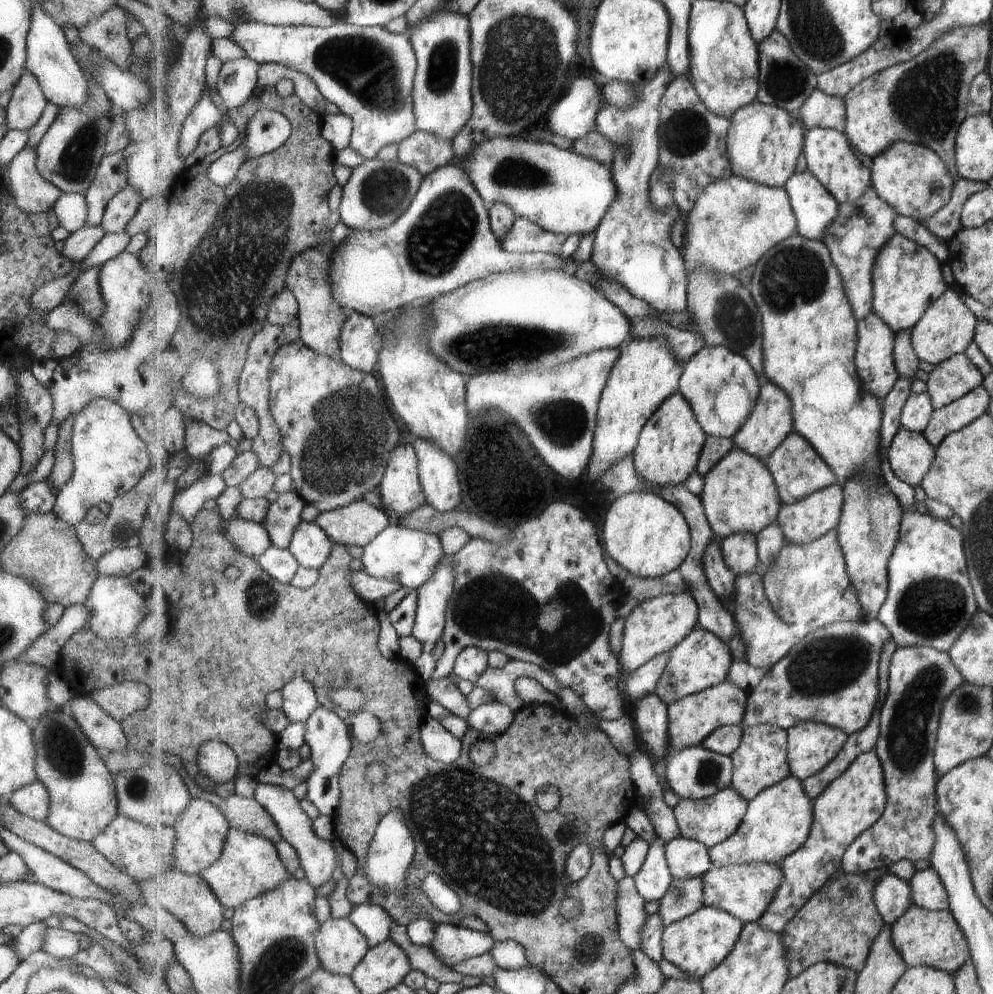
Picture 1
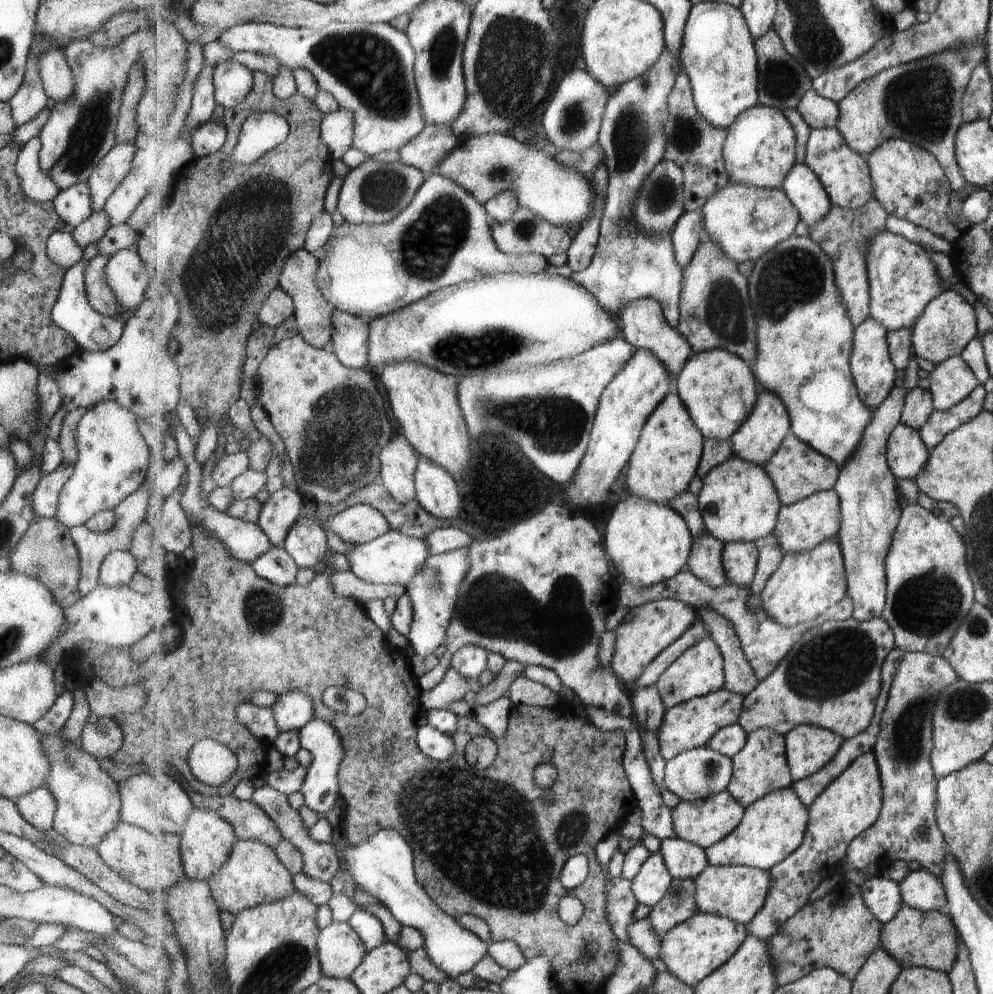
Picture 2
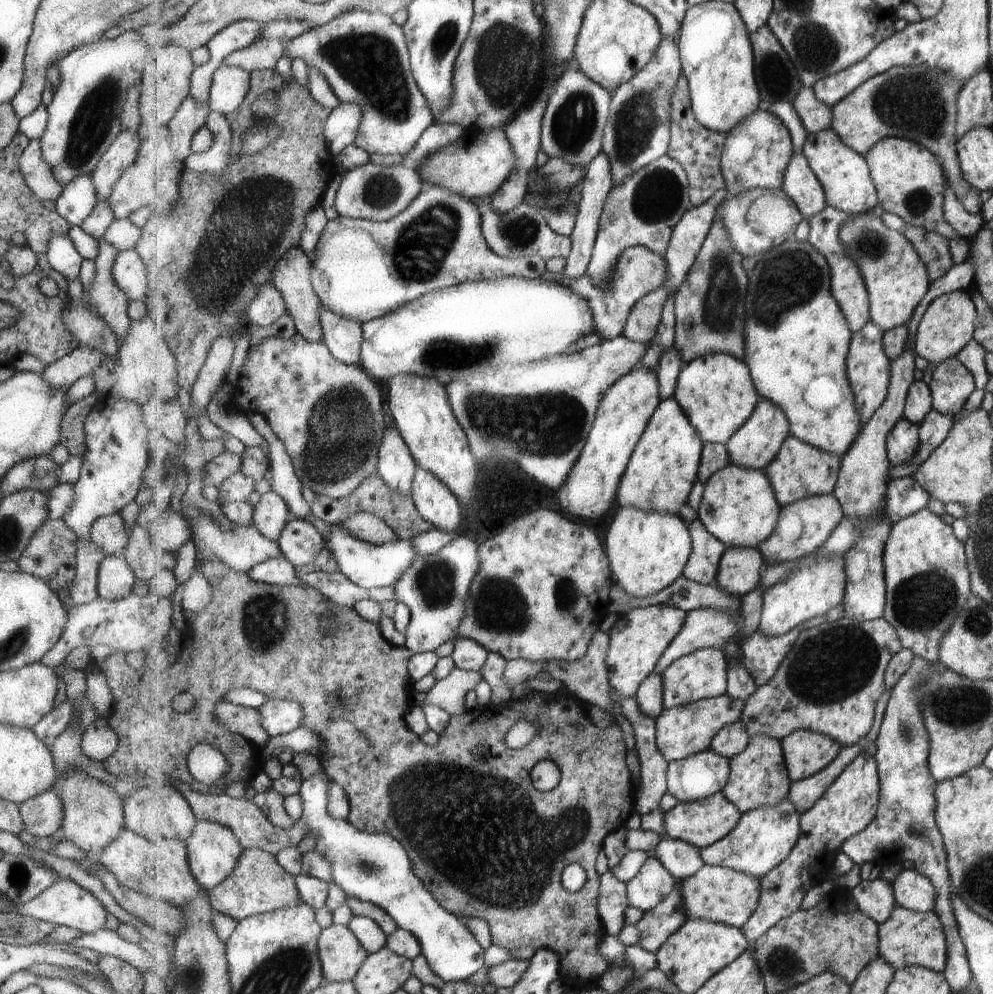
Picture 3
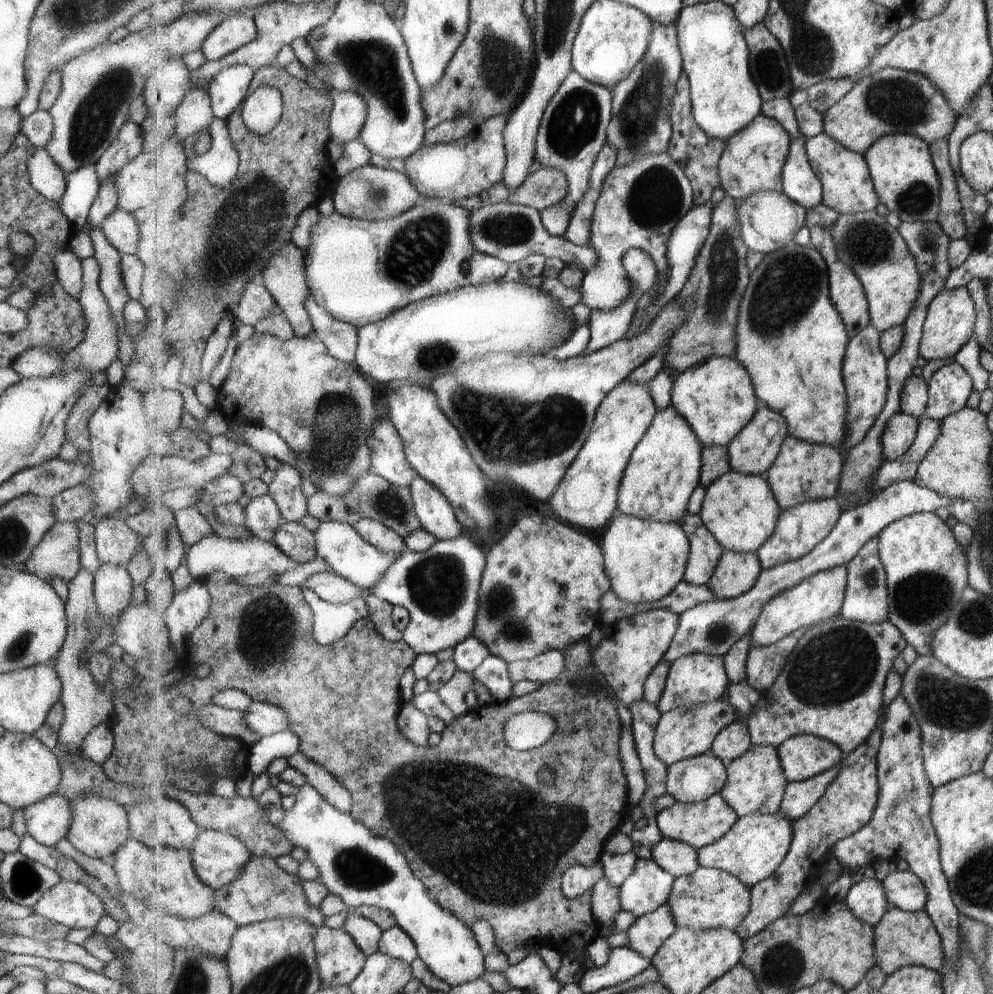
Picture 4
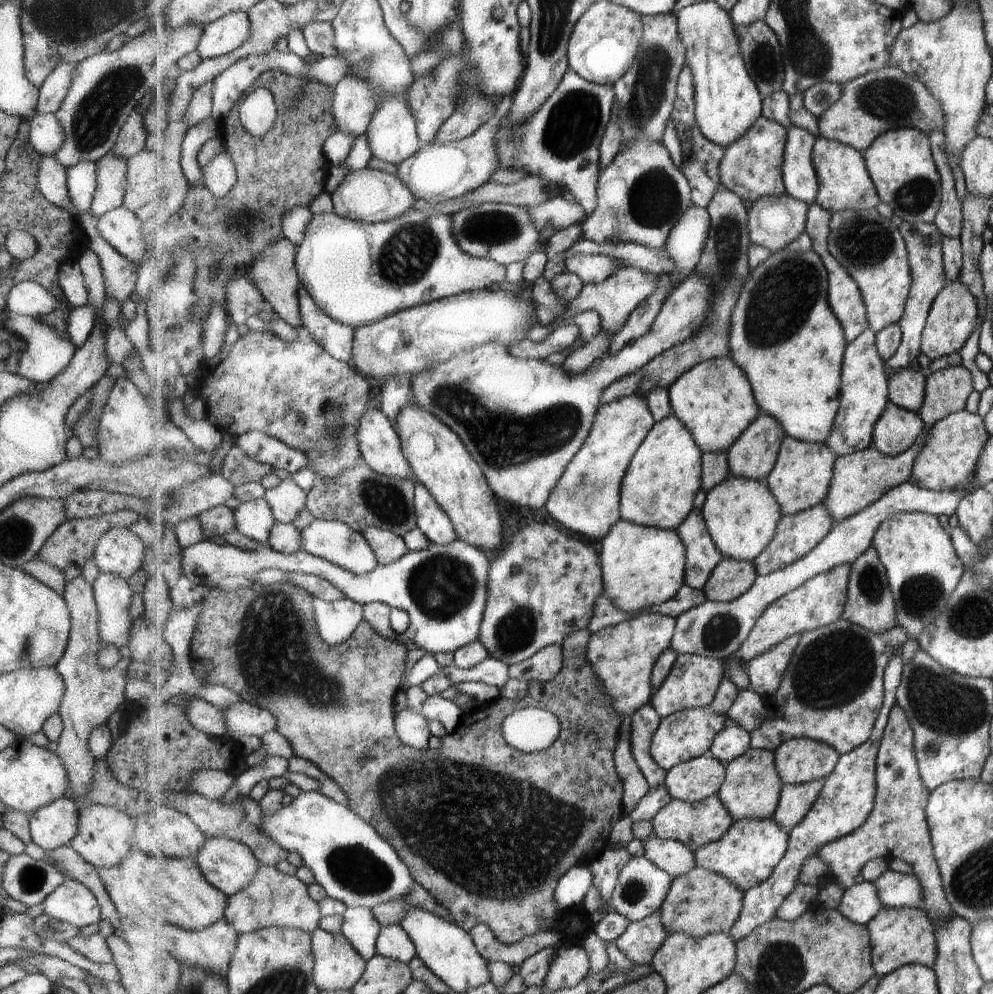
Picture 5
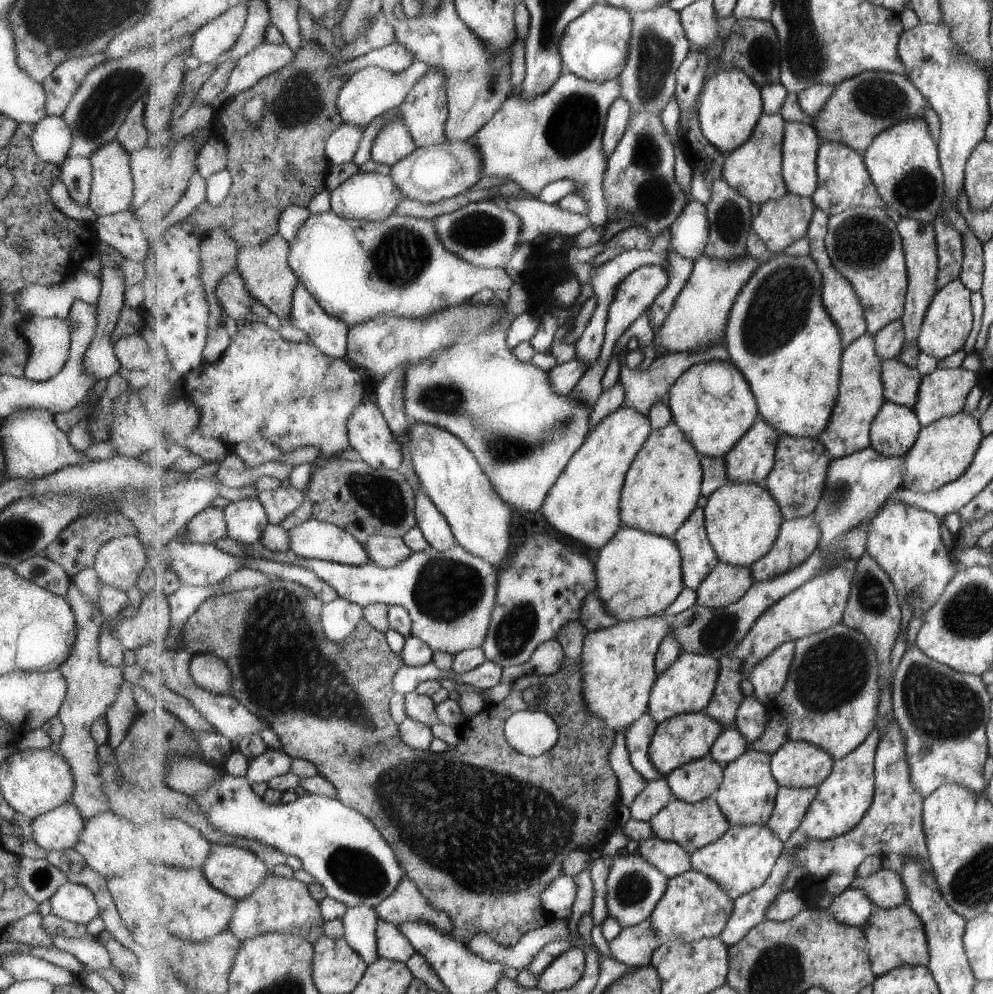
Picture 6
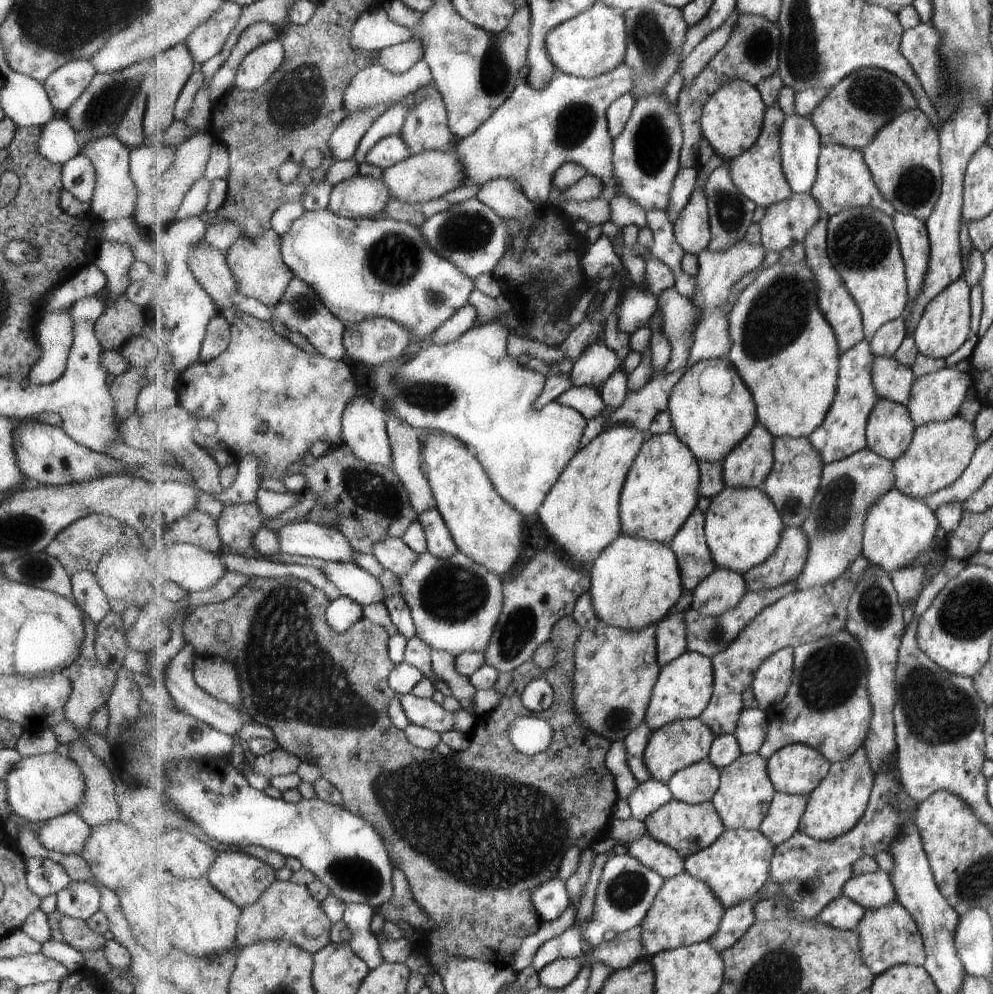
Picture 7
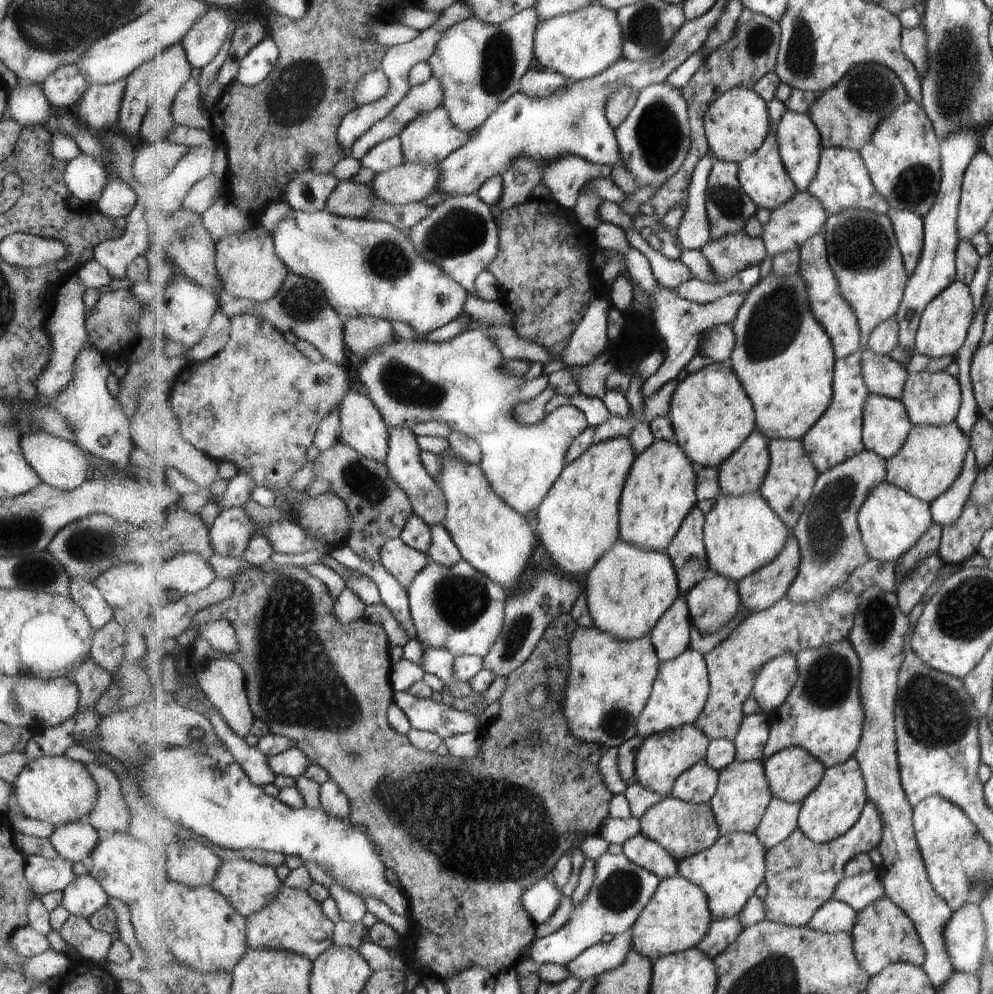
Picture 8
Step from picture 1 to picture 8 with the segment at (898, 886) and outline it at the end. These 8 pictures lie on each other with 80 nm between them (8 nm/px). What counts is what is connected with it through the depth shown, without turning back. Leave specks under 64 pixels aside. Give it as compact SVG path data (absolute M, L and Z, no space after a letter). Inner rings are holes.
M831 899L814 914L807 926L817 932L829 934L850 933L854 929L857 918L858 911L852 906L837 899Z

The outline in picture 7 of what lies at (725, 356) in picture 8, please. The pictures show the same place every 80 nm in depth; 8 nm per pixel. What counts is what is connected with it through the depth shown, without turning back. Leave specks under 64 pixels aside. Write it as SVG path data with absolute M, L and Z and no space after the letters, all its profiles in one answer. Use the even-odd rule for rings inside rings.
M747 239L739 244L733 244L729 250L725 252L705 252L698 254L699 258L699 274L695 276L697 280L697 290L695 290L695 298L691 302L695 302L695 306L699 308L699 320L697 328L695 328L695 336L693 336L693 348L691 348L691 362L697 364L701 360L711 360L711 358L723 359L725 354L729 354L731 350L730 336L730 316L727 316L727 306L732 304L733 286L747 274L755 272L761 268L763 260L767 256L766 248L759 244L753 246Z

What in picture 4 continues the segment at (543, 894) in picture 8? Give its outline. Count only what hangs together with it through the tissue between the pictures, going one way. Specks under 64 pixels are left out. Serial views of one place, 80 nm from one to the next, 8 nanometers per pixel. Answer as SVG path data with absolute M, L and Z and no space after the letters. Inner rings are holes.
M597 863L593 868L576 865L564 873L562 890L567 898L581 898L589 888L594 888L601 878L604 878L603 864Z

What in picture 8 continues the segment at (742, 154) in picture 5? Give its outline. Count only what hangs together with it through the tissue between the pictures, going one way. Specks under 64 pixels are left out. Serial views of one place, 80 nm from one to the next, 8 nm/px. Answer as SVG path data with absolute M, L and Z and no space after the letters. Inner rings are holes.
M773 99L768 103L770 110L770 133L763 146L740 164L739 180L747 194L755 201L759 209L773 212L787 204L798 193L798 186L783 164L778 143L778 126L788 108L782 100Z

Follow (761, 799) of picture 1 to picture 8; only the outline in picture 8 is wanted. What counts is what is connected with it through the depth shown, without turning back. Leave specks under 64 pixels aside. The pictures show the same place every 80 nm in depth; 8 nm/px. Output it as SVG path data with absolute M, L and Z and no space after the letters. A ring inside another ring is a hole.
M733 833L719 837L709 849L679 862L683 878L700 886L707 895L715 919L732 919L755 896L759 884L766 880L766 856L769 849L755 833Z

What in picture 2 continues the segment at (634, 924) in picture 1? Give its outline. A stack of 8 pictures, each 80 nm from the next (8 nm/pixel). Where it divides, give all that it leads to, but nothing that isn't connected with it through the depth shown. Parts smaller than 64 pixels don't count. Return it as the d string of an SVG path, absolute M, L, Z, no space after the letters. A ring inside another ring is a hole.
M609 877L607 888L605 888L607 890L607 916L609 916L609 924L611 924L617 939L625 942L625 944L631 942L629 928L637 922L633 918L633 914L635 914L639 902L637 902L637 896L633 892L633 881L622 877Z

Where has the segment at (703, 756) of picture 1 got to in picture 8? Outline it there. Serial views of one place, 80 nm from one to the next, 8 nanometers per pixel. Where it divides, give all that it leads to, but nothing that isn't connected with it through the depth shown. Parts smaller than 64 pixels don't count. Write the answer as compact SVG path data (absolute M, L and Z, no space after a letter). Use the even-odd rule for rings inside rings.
M703 759L699 764L679 776L671 796L700 805L710 803L718 793L719 771Z

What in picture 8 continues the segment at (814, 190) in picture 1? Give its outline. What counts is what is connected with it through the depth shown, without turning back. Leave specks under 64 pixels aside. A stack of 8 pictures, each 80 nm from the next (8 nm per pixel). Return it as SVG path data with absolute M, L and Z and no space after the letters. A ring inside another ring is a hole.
M787 110L778 126L783 164L799 191L807 191L818 173L822 136L810 115Z

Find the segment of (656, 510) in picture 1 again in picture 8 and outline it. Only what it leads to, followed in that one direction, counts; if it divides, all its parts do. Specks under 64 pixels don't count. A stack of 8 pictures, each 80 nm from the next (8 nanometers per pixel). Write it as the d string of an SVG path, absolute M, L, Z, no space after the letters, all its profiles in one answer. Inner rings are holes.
M617 541L611 550L608 550L597 565L583 578L589 612L596 629L616 639L634 641L651 634L659 619L677 601L681 590L678 585L678 574L671 557L661 551L648 551L633 543Z

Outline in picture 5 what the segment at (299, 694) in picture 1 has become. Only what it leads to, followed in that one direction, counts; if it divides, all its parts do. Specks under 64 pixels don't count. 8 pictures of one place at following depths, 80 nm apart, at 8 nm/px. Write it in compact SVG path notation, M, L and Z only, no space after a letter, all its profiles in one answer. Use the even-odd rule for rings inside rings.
M243 701L237 706L223 710L227 722L226 739L237 743L241 736L255 736L263 738L265 734L277 731L277 716L271 710L259 708L255 704Z

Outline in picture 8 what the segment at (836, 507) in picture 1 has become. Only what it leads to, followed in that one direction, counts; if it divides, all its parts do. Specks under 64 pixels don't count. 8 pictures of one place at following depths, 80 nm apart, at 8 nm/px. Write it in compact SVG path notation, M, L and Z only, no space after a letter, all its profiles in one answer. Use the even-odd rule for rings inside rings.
M791 534L783 552L771 564L738 582L742 606L748 614L767 610L786 598L802 565L801 550Z

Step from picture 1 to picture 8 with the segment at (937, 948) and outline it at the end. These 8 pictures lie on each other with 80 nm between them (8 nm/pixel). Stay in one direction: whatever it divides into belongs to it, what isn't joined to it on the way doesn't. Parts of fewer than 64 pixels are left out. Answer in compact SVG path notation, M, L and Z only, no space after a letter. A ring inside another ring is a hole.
M883 897L881 901L858 911L857 921L850 933L854 936L854 953L871 976L881 973L893 963L911 963L920 967L925 964L926 947L918 927L910 915L889 897Z

